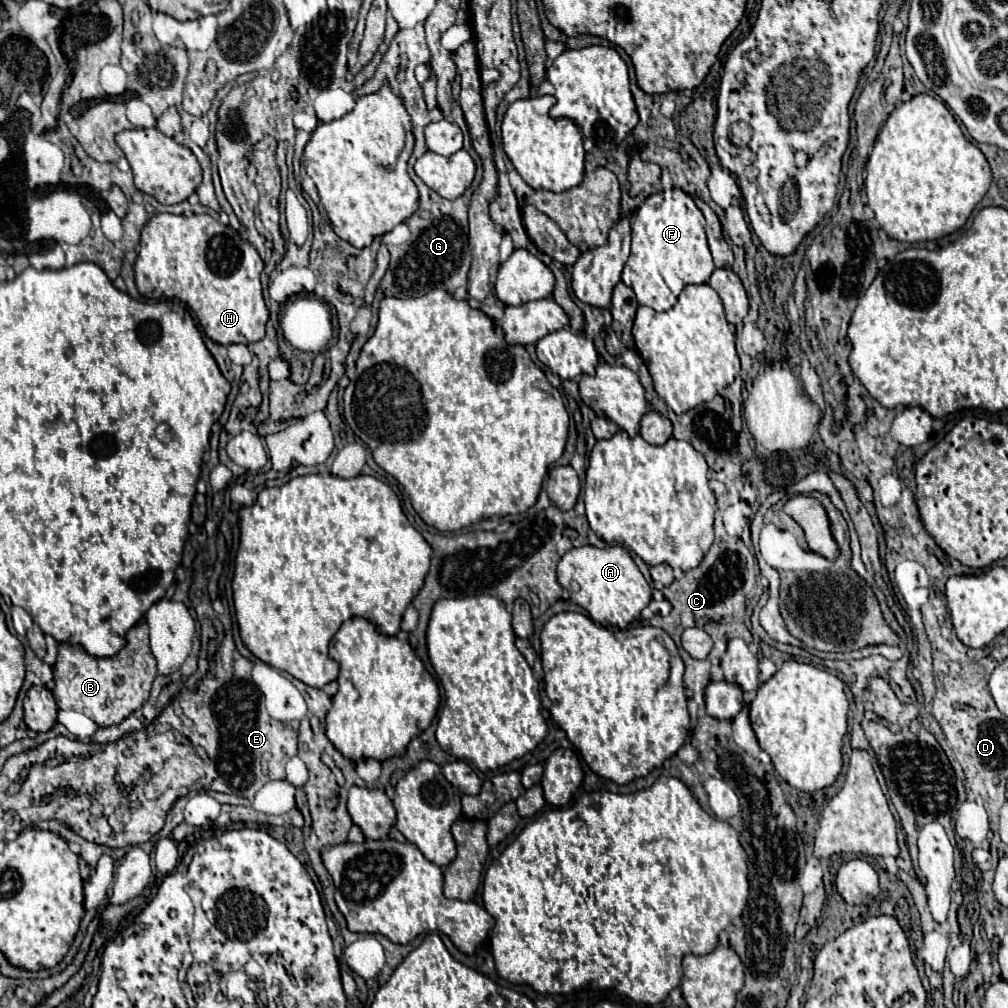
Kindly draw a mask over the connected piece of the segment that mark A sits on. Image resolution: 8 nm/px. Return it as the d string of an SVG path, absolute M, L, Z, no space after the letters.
M579 546L579 548L571 548L561 562L557 564L557 582L569 592L569 598L587 610L587 614L591 616L593 622L605 626L605 628L627 628L633 620L639 618L641 610L649 604L651 600L651 586L647 584L647 580L643 578L643 574L639 572L637 564L633 562L633 558L629 556L629 552L623 546L607 546L607 548L595 548L595 546Z

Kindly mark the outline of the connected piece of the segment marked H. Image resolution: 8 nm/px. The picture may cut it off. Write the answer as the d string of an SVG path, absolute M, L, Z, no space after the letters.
M155 214L141 232L139 254L133 264L133 270L135 270L135 284L141 296L145 296L147 300L179 298L195 312L199 324L203 326L205 334L211 340L229 346L229 344L259 342L265 336L269 310L265 306L259 282L263 260L247 240L241 240L237 230L219 224L209 214L191 214L191 216Z

